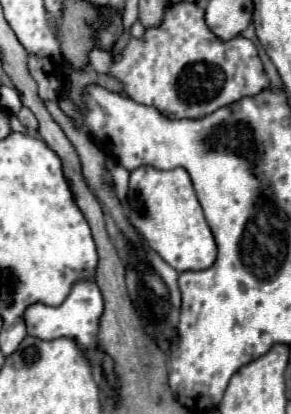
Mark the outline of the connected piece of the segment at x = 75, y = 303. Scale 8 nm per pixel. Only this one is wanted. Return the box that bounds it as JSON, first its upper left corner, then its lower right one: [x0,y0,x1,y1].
[25,281,115,387]

